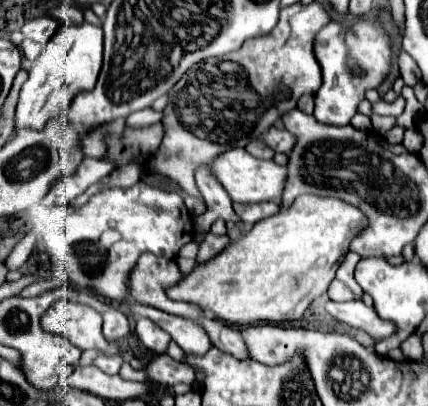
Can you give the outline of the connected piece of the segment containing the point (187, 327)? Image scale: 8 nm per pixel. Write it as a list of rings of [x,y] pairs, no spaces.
[[[139,302],[129,304],[129,310],[135,316],[143,316],[143,318],[153,320],[159,328],[163,328],[183,348],[183,352],[205,354],[211,348],[211,340],[205,334],[205,330],[199,324],[193,324],[187,318],[173,316],[173,314],[167,314],[163,310],[153,308],[153,306],[139,304]]]

